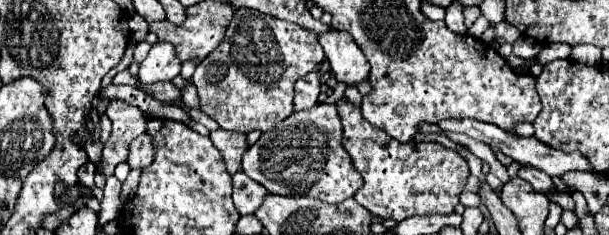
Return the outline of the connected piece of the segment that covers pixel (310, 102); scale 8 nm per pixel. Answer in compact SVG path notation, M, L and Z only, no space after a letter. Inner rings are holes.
M324 60L318 70L302 76L298 82L296 82L296 110L308 110L312 108L316 102L318 102L318 94L320 94L320 74L324 74L328 68L328 62Z

